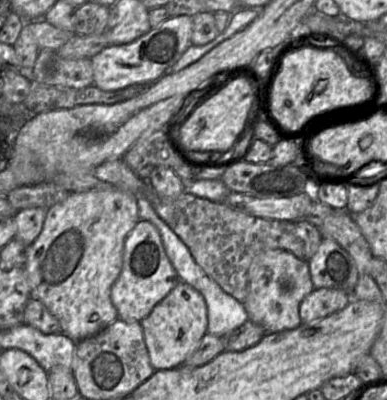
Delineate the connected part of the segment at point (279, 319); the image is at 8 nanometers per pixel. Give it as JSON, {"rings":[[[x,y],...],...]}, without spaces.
{"rings":[[[271,249],[256,255],[248,269],[248,295],[243,306],[248,314],[248,319],[261,326],[266,334],[295,329],[301,324],[299,305],[303,298],[314,289],[308,261],[298,259],[283,249]]]}

